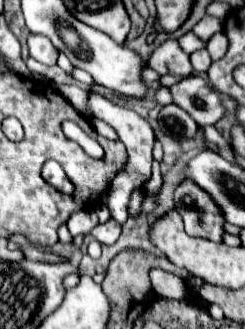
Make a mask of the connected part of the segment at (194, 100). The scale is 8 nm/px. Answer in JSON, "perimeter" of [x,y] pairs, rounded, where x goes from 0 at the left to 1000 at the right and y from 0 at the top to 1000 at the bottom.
{"perimeter":[[[767,234],[727,258],[694,264],[710,313],[735,319],[816,386],[882,380],[914,350],[922,331],[882,283],[824,234]]]}

